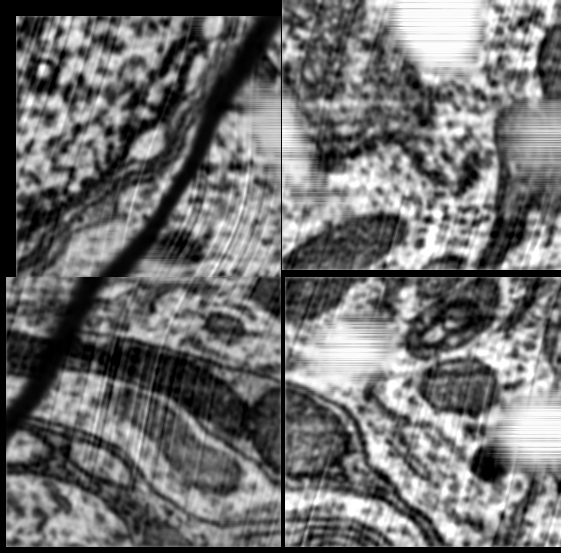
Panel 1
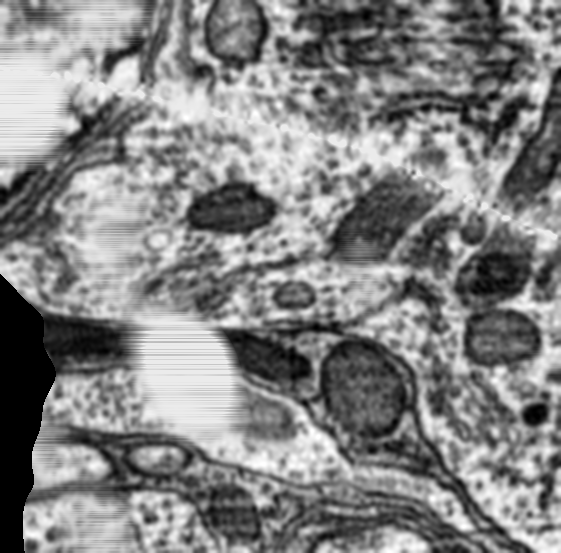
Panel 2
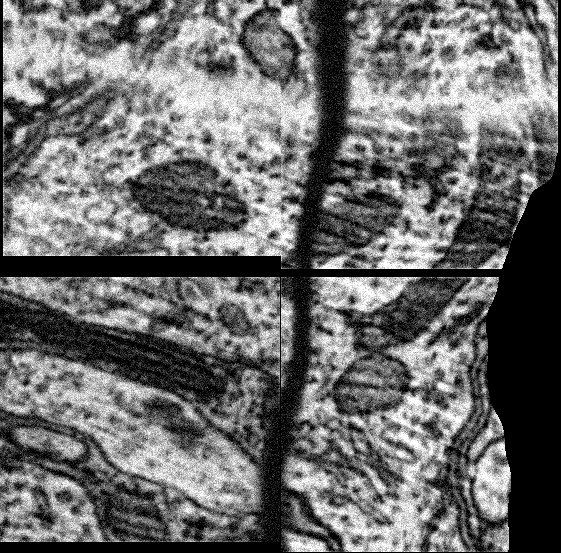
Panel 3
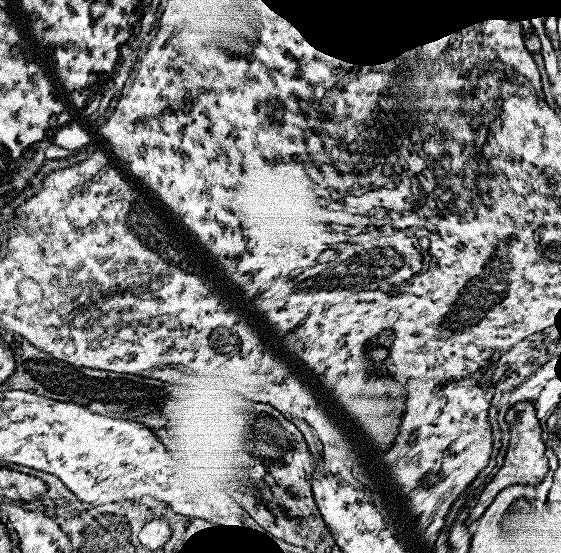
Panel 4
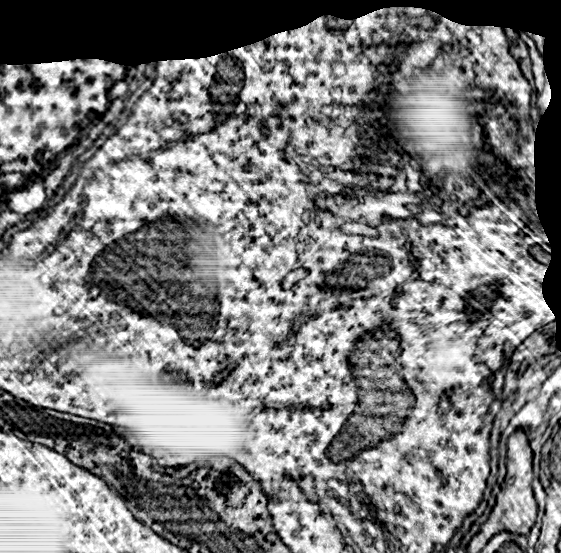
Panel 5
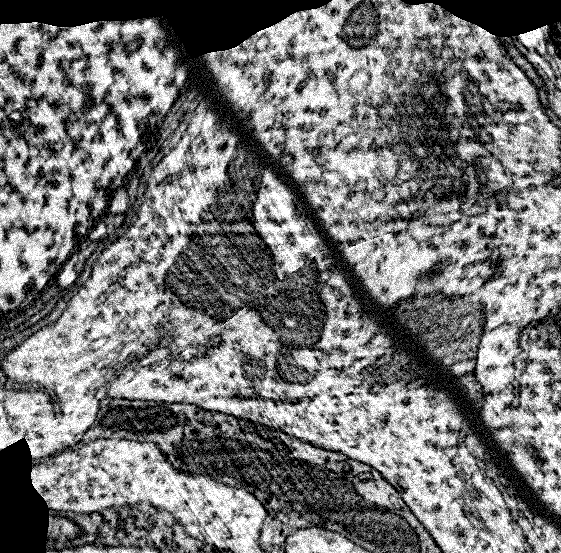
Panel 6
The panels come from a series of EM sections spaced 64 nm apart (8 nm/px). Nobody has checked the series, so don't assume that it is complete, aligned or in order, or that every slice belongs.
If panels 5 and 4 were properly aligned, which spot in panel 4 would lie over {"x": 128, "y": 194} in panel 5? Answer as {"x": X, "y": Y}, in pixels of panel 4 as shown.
{"x": 134, "y": 161}

